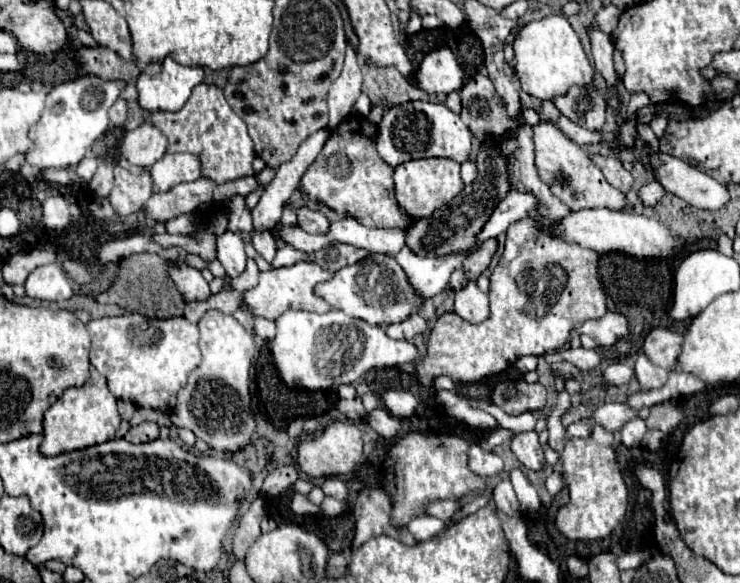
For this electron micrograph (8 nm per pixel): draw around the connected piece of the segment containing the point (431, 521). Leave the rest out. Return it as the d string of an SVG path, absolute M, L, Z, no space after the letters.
M419 516L419 518L413 518L407 528L415 536L417 542L423 542L423 540L437 536L445 528L445 524L433 516Z

